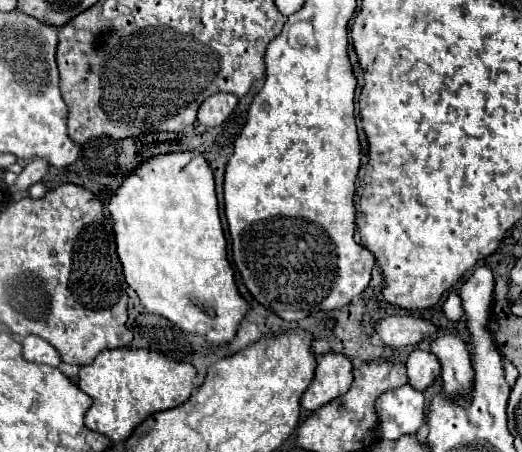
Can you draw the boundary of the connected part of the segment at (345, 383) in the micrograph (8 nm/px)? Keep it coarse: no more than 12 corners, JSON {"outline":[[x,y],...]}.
{"outline":[[344,354],[318,356],[316,376],[302,396],[318,410],[346,394],[354,366]]}

